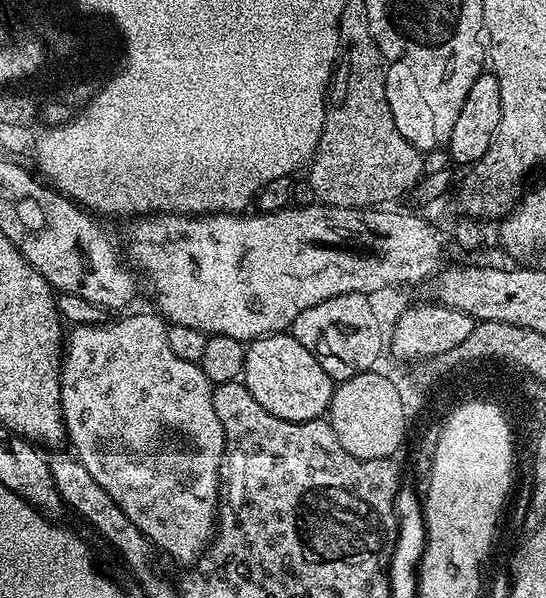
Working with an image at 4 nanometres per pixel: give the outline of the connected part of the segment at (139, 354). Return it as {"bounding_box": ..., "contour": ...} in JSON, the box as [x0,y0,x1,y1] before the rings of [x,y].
{"bounding_box":[60,314,224,565],"contour":[[[159,314],[128,315],[125,319],[116,319],[113,323],[103,321],[96,324],[73,326],[67,332],[62,362],[60,364],[60,416],[64,418],[64,430],[67,442],[72,442],[71,450],[77,459],[86,465],[86,473],[114,497],[114,501],[138,525],[142,534],[148,536],[151,543],[161,552],[164,551],[176,563],[191,565],[208,550],[208,544],[216,530],[218,508],[220,506],[220,463],[224,459],[224,430],[218,421],[218,415],[212,408],[212,392],[214,384],[207,379],[206,373],[199,363],[182,361],[182,357],[170,349],[170,341],[166,341],[169,324]]]}

